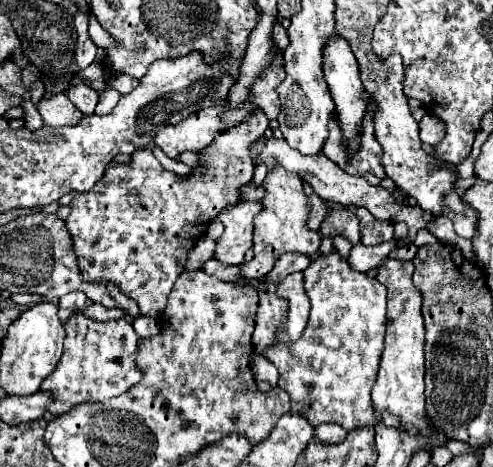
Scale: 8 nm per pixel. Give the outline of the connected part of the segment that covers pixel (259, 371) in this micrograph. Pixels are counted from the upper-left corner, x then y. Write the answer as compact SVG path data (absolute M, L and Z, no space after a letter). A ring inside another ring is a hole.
M253 355L253 361L251 366L251 371L254 375L255 380L258 381L267 381L273 388L278 385L278 370L274 367L273 364L270 364L270 361L264 358L262 355ZM270 371L277 372L276 375L270 375Z

